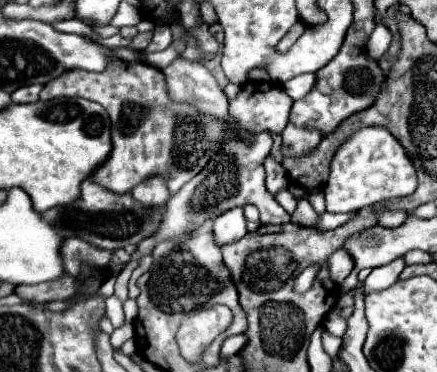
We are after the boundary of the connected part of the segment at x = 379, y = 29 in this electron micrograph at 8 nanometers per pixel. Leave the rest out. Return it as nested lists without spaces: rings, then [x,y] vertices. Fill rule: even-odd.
[[[378,24],[368,40],[368,54],[370,58],[380,58],[392,44],[392,32],[384,26],[384,24]]]

